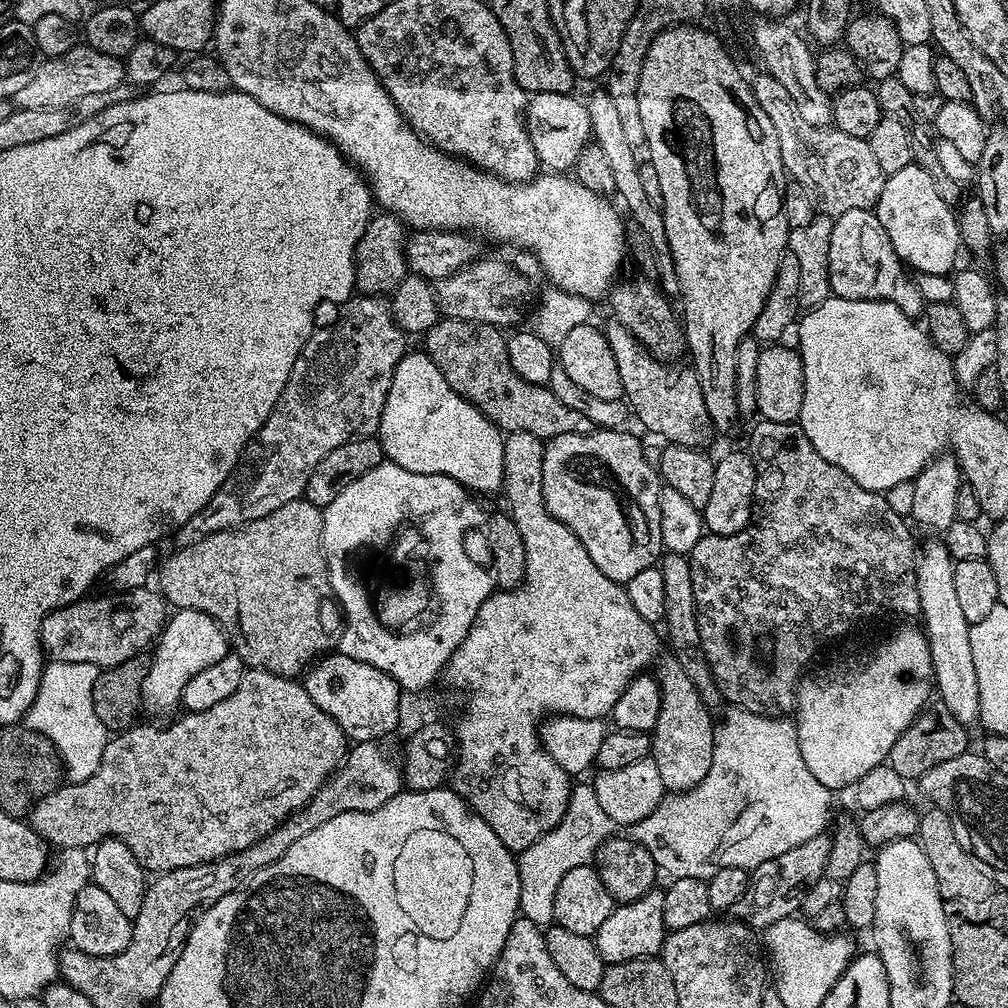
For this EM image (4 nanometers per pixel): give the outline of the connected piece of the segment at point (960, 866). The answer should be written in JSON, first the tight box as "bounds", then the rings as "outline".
{"bounds":[916,807,994,905],"outline":[[[929,807],[920,812],[920,825],[916,831],[920,849],[930,858],[930,866],[934,870],[934,878],[938,878],[940,897],[945,902],[952,900],[965,900],[968,904],[983,905],[994,894],[992,875],[982,870],[979,858],[968,852],[958,842],[954,834],[954,826],[950,826],[950,818],[940,809]]]}

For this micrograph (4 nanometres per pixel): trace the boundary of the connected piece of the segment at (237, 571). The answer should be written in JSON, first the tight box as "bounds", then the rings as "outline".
{"bounds":[158,498,341,678],"outline":[[[301,498],[286,502],[286,506],[282,506],[270,514],[266,514],[266,518],[251,520],[250,523],[242,524],[239,528],[227,528],[221,532],[211,532],[209,536],[202,538],[194,546],[176,548],[173,551],[173,556],[166,557],[165,555],[163,557],[162,563],[158,568],[158,578],[160,576],[158,591],[173,609],[189,608],[190,610],[198,610],[199,612],[206,613],[208,616],[213,616],[217,624],[223,628],[225,636],[228,637],[231,651],[239,656],[241,662],[248,668],[265,668],[279,676],[287,676],[289,678],[299,677],[313,661],[323,657],[331,649],[328,648],[331,644],[333,647],[337,643],[338,637],[341,634],[341,605],[332,594],[330,578],[328,577],[328,564],[324,561],[324,545],[320,543],[323,521],[323,511],[317,505],[311,504],[310,501]]]}

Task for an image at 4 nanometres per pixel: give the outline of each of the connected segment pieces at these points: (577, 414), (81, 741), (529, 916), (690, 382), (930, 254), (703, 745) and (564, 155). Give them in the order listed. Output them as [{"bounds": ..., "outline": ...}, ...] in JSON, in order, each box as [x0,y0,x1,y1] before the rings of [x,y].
[{"bounds":[423,318,594,441],"outline":[[[447,318],[437,319],[436,324],[429,332],[423,333],[423,351],[438,366],[438,370],[444,373],[446,382],[450,382],[453,390],[462,398],[476,405],[477,410],[487,418],[491,424],[505,433],[526,430],[526,434],[534,434],[539,440],[550,441],[562,434],[582,434],[593,431],[594,426],[586,414],[579,410],[573,410],[566,406],[566,402],[558,402],[552,389],[534,382],[526,382],[526,378],[518,378],[508,361],[508,346],[506,336],[495,324],[479,324],[473,320],[449,320]]]},{"bounds":[26,662,110,784],"outline":[[[48,662],[44,665],[44,673],[40,676],[38,694],[30,706],[26,717],[27,727],[33,728],[38,734],[50,738],[50,742],[56,747],[60,755],[61,765],[67,779],[74,784],[80,784],[83,780],[89,780],[98,770],[98,762],[102,762],[102,750],[106,750],[110,739],[110,733],[102,722],[98,722],[98,714],[94,714],[94,682],[98,678],[101,669],[86,662]]]},{"bounds":[516,783,614,926],"outline":[[[577,783],[573,787],[566,814],[554,830],[542,834],[525,852],[519,853],[516,865],[520,879],[520,910],[519,915],[525,920],[541,926],[553,923],[554,894],[558,885],[570,870],[588,864],[600,851],[601,844],[613,835],[614,825],[606,810],[598,806],[598,794],[592,789],[591,783]]]},{"bounds":[603,322,714,449],"outline":[[[612,322],[609,328],[603,329],[605,338],[610,342],[610,350],[614,352],[614,362],[618,364],[618,375],[622,378],[622,390],[630,405],[633,417],[640,419],[644,428],[649,428],[656,436],[665,436],[669,445],[681,444],[684,448],[707,449],[708,443],[714,437],[714,429],[710,422],[710,414],[706,414],[706,402],[702,398],[702,386],[696,376],[696,369],[691,366],[679,368],[676,362],[665,362],[648,351],[626,330],[626,326]]]},{"bounds":[874,162,962,276],"outline":[[[914,162],[887,177],[874,211],[890,238],[893,250],[899,254],[909,269],[917,268],[915,271],[920,274],[948,276],[957,267],[956,255],[962,252],[960,222],[957,213],[954,211],[953,205],[949,204],[942,195],[941,189],[940,192],[936,189],[935,178],[926,169],[919,168],[919,163]]]},{"bounds":[651,662,716,793],"outline":[[[668,662],[664,673],[659,673],[660,713],[654,731],[651,733],[651,759],[655,760],[665,789],[669,793],[686,792],[700,784],[710,770],[714,758],[716,724],[710,713],[709,705],[702,702],[694,682],[674,662]]]},{"bounds":[524,92,592,174],"outline":[[[533,92],[524,105],[524,125],[534,146],[536,159],[543,167],[545,164],[548,167],[545,169],[552,174],[564,174],[575,169],[578,154],[582,154],[582,150],[592,140],[592,127],[585,101],[575,100],[574,97],[575,95],[567,92]]]}]

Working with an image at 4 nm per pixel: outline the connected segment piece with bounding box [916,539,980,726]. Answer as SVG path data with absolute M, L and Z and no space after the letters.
M939 539L932 540L928 545L923 545L922 555L916 561L916 581L918 582L918 598L920 599L919 619L924 619L922 631L928 638L928 649L932 659L932 675L934 688L940 692L939 703L947 708L956 721L965 726L975 725L980 719L978 706L978 682L974 678L974 658L970 655L970 626L966 618L962 618L962 610L954 591L954 561L948 555L946 546Z

